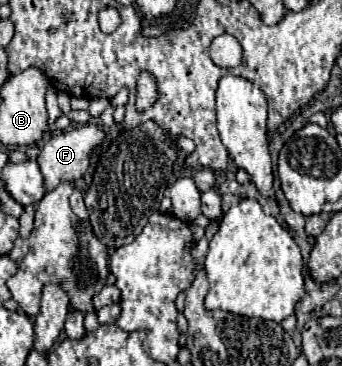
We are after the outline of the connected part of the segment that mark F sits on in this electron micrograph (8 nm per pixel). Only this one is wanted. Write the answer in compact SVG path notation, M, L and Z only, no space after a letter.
M84 124L84 126L78 126L78 128L72 128L72 130L66 130L66 132L60 132L60 134L54 134L42 148L40 156L38 156L38 164L40 164L40 170L44 174L44 180L46 180L46 190L54 190L60 182L74 182L78 178L82 178L88 170L88 164L90 164L90 156L94 152L94 148L98 144L102 144L106 138L104 130L98 126L98 124Z

